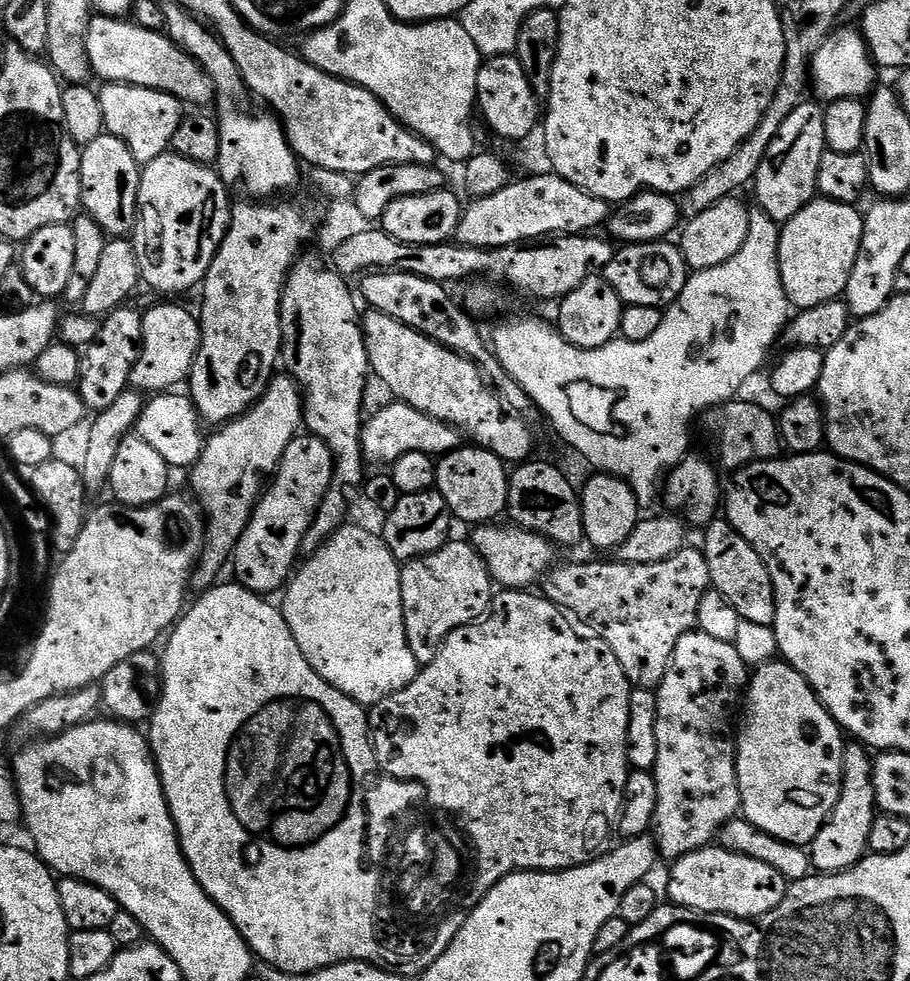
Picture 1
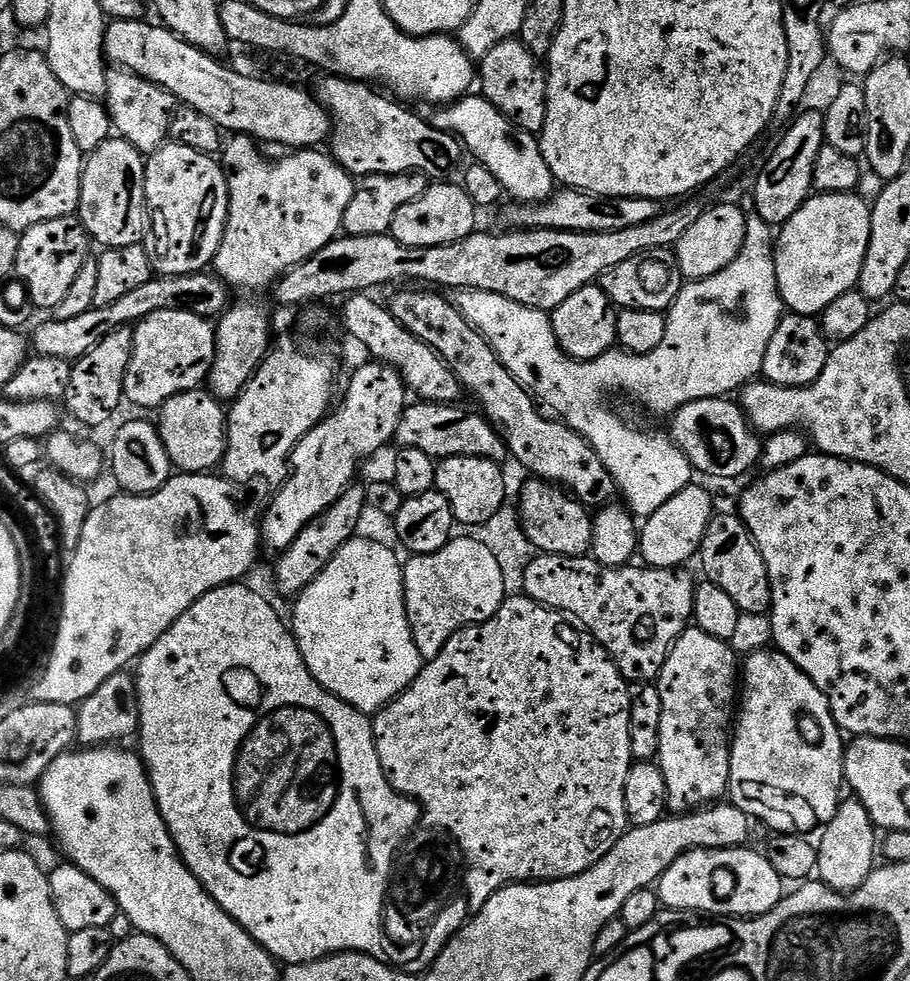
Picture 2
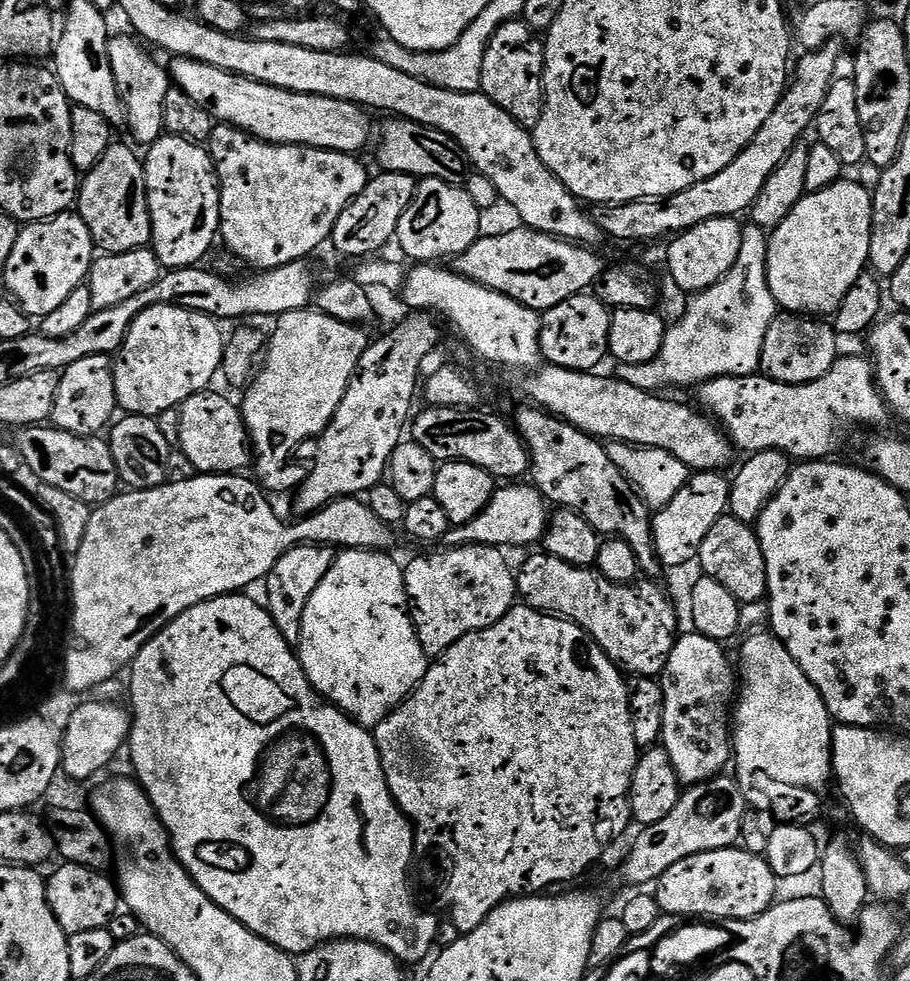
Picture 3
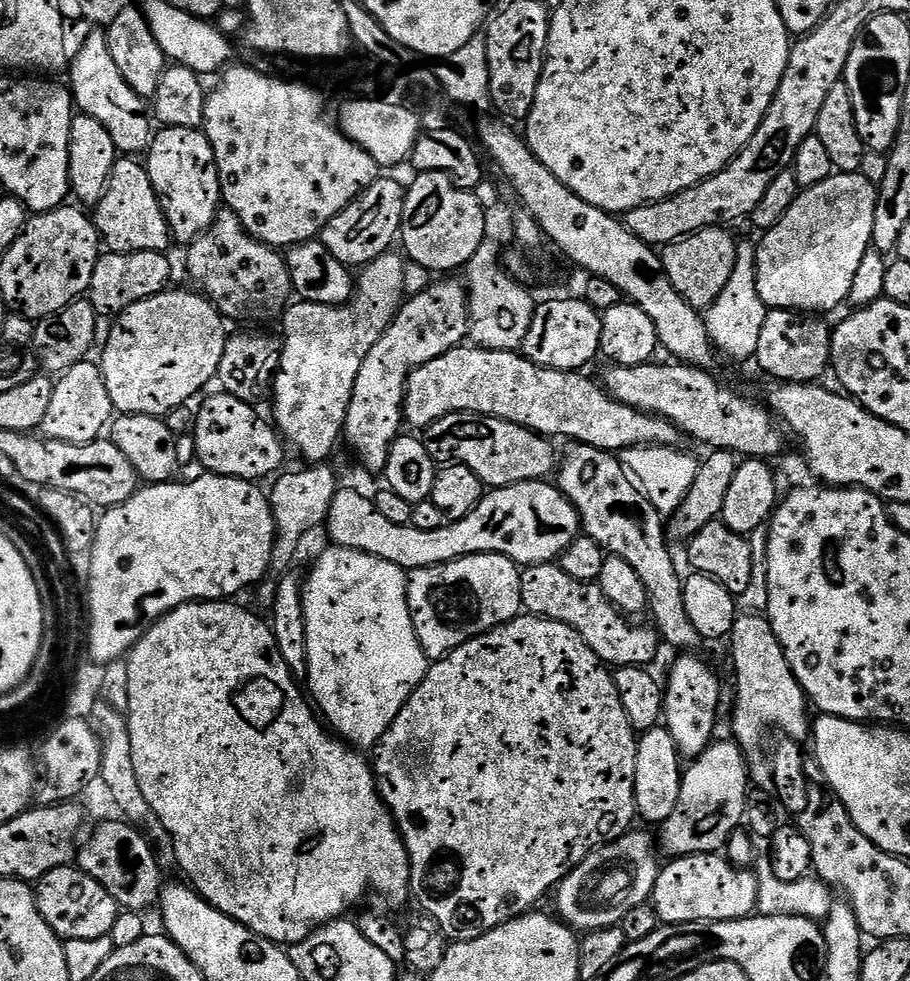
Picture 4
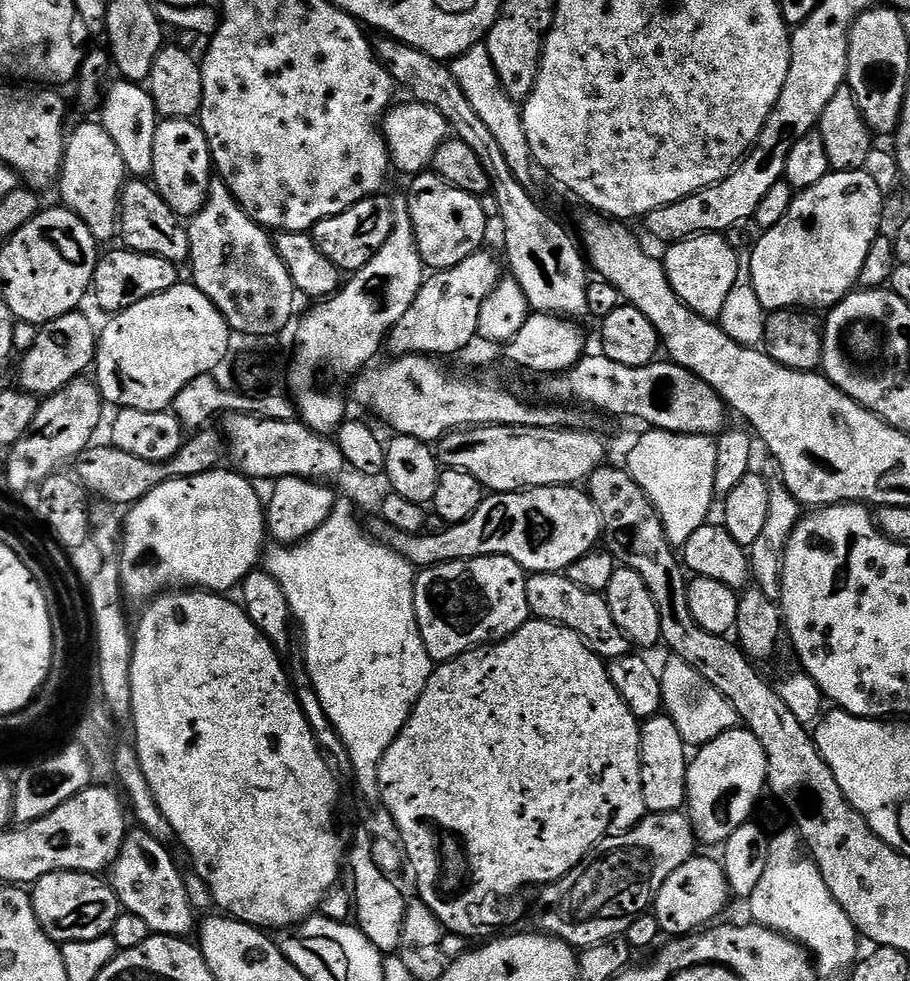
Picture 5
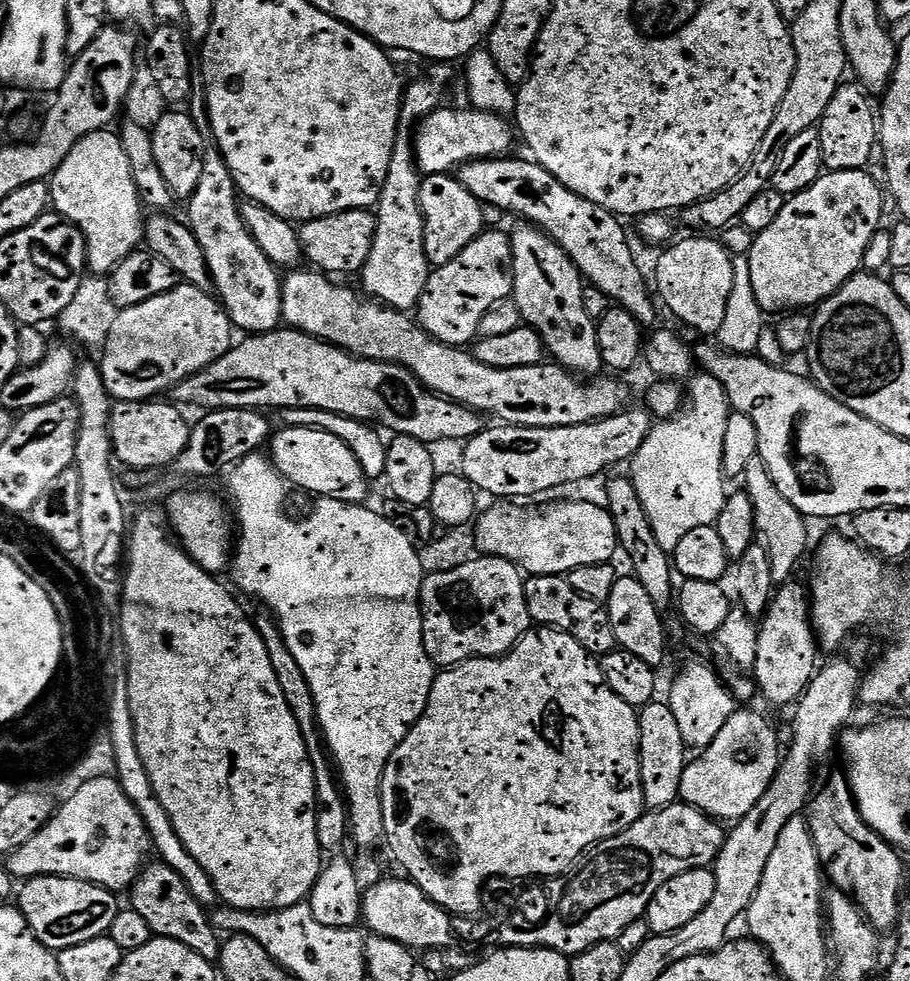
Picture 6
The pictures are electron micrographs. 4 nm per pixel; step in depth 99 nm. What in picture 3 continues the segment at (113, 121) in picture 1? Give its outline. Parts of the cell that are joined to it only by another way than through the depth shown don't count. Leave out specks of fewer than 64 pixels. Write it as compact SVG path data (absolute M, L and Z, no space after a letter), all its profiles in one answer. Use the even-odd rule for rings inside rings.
M113 35L108 41L110 66L114 70L114 86L122 98L126 128L132 131L133 138L137 140L135 143L151 146L155 140L165 135L162 110L166 103L166 94L174 86L174 81L169 69L165 65L163 68L135 35L127 35Z

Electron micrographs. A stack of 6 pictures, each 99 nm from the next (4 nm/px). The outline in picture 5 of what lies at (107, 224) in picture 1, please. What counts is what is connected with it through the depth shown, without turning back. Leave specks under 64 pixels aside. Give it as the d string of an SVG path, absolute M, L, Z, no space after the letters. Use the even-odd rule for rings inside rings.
M144 178L129 179L120 191L118 236L123 247L132 252L161 256L177 266L183 265L189 259L190 242L185 221L172 212L170 206L166 206L155 187Z

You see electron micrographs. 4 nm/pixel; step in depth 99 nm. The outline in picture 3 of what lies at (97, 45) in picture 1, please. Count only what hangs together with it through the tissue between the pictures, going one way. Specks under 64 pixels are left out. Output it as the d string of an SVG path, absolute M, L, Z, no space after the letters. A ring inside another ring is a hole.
M176 58L171 63L170 75L175 87L194 98L194 102L198 102L202 110L211 114L213 121L241 128L257 140L267 140L269 144L304 144L308 148L325 148L331 152L349 154L360 154L372 140L372 120L368 117L371 115L361 105L351 104L349 100L282 90L269 84L260 84L257 80L247 80L245 76L236 76L233 72L218 70L218 66L210 66L197 60Z

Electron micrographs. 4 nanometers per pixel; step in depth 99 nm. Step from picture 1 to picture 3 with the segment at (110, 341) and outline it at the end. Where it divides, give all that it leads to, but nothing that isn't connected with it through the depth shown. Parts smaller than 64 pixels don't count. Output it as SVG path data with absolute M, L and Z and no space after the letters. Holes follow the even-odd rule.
M91 356L74 362L60 373L58 394L54 398L51 423L75 436L94 436L113 423L118 412L114 390L114 360L112 356Z

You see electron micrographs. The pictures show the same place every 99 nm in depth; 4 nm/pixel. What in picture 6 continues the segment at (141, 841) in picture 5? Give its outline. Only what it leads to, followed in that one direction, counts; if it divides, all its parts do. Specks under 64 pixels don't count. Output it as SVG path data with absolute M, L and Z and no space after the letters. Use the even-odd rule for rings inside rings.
M163 862L149 863L136 878L130 889L130 906L142 918L146 918L146 926L150 926L153 937L164 937L185 943L195 954L216 962L220 959L221 933L213 926L205 907L191 896L190 890L182 878Z

